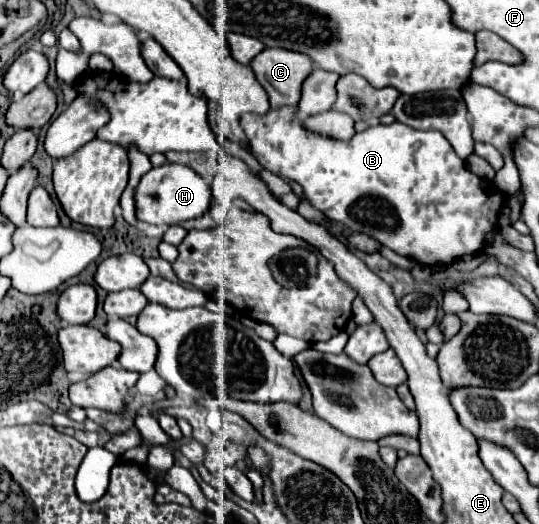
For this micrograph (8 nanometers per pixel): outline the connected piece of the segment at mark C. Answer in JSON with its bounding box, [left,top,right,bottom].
[251,48,313,110]

